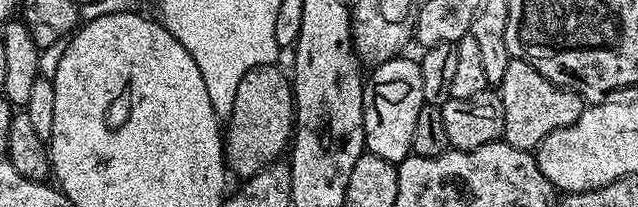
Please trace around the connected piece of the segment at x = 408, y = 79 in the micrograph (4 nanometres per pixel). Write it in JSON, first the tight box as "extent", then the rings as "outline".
{"extent":[364,57,425,165],"outline":[[[397,57],[377,63],[364,84],[364,145],[369,155],[377,155],[399,165],[412,154],[414,124],[418,109],[425,105],[422,93],[422,69],[415,58]]]}

